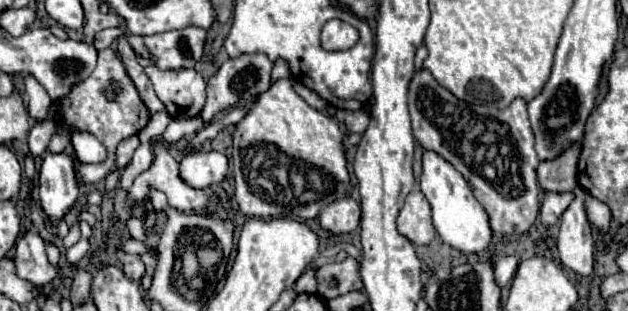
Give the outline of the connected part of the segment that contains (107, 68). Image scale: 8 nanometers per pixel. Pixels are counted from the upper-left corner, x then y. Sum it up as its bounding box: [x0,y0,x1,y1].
[57,49,149,183]

